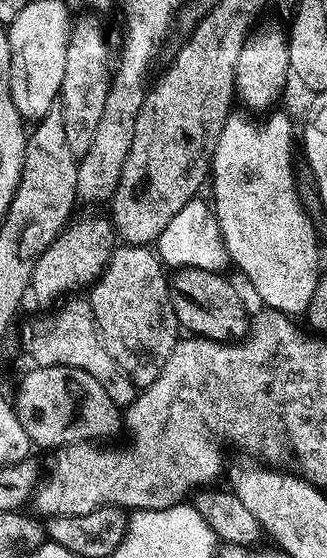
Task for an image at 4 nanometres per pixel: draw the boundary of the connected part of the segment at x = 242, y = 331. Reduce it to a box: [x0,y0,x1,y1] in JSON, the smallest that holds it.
[169,268,248,341]

